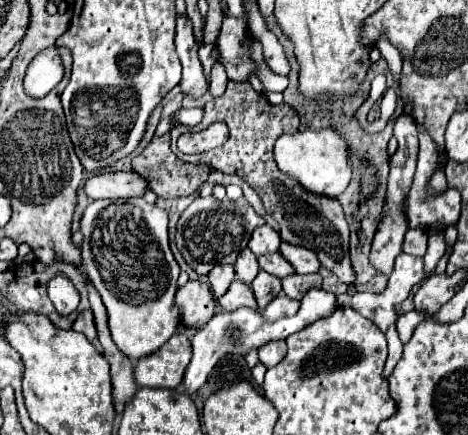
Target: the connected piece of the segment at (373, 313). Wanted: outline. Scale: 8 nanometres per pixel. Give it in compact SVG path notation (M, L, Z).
M401 253L399 257L397 257L397 261L395 261L395 267L393 267L393 273L391 273L386 289L380 293L369 293L369 292L357 292L354 295L350 295L349 293L343 293L337 297L338 305L340 306L350 306L356 311L359 311L361 315L364 317L369 317L369 319L373 319L381 329L383 329L383 333L385 333L385 337L387 337L387 343L389 343L389 357L387 357L387 363L385 363L385 371L383 371L383 377L387 379L389 375L391 375L391 371L395 369L395 365L397 365L397 361L401 359L401 351L403 351L403 343L401 343L401 339L399 339L399 335L397 335L397 331L395 331L395 323L397 323L397 317L395 317L395 309L405 299L407 299L407 295L411 293L411 289L413 289L413 285L417 285L417 283L421 283L425 279L425 269L423 269L423 259L419 259L419 257L413 257L413 255L405 255L405 253Z

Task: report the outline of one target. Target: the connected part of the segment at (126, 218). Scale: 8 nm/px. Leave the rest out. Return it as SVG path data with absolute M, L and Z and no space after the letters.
M101 199L93 201L81 219L81 231L85 235L81 245L83 267L103 297L103 303L109 313L109 327L115 345L129 359L147 357L165 345L169 337L177 331L181 321L181 313L175 313L175 291L179 265L173 259L167 239L167 213L157 205L149 205L145 199Z

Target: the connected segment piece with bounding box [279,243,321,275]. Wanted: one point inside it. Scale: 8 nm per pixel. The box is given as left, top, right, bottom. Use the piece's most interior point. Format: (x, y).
(304, 261)

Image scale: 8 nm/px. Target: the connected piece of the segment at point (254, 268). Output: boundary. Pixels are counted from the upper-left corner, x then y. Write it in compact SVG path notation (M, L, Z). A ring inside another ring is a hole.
M243 249L235 261L235 271L237 271L237 279L241 279L243 283L251 285L251 281L257 277L259 273L259 265L257 265L257 257L251 253L251 249Z

